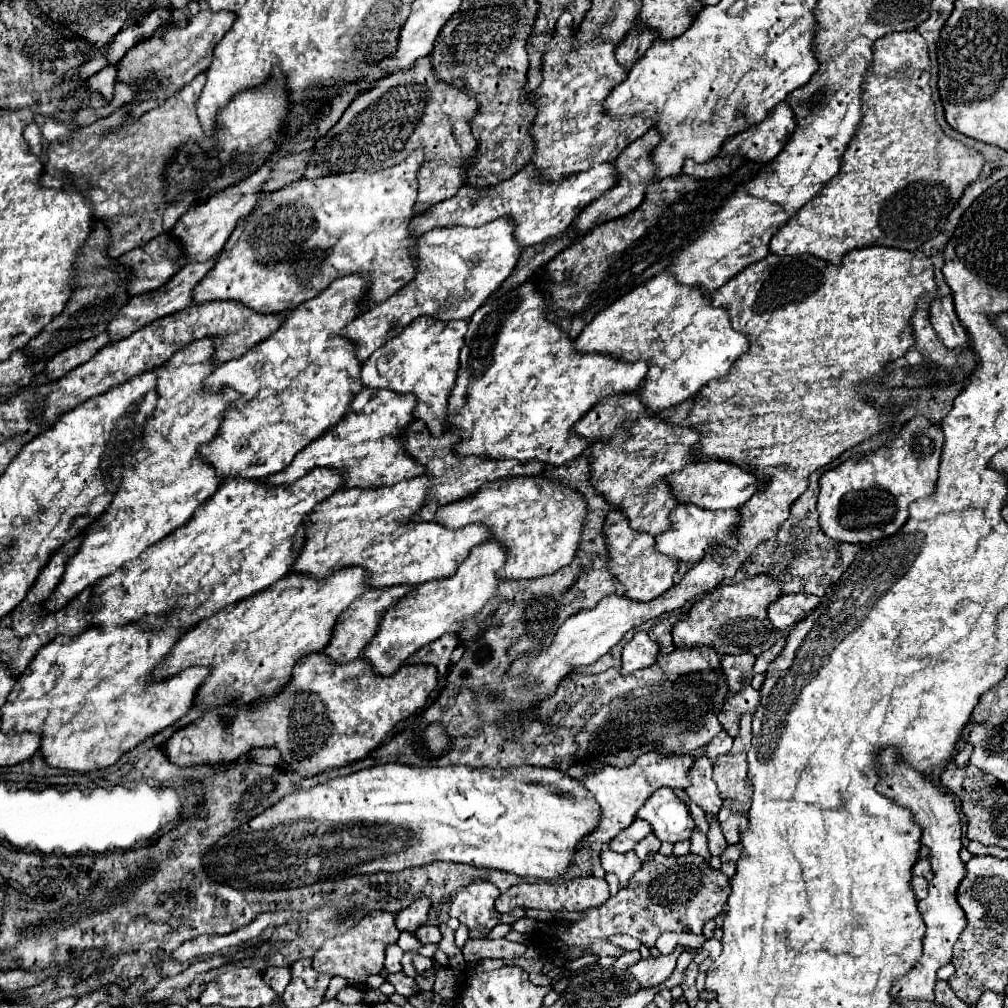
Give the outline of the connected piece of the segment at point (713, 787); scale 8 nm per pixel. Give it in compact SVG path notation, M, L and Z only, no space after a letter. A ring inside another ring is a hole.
M703 748L693 750L693 766L687 772L689 786L685 788L687 796L697 802L703 810L717 814L723 798L717 790L717 784L711 780L711 760L705 756Z

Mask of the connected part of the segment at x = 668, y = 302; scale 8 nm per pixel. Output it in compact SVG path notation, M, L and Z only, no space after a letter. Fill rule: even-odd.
M663 270L599 312L579 334L577 346L581 352L613 354L623 360L639 360L645 356L649 362L649 372L641 386L643 402L659 412L695 396L707 382L725 376L733 362L749 350L749 338L731 328L727 308L713 306L711 296L707 296L699 286L683 286L675 280L671 270Z

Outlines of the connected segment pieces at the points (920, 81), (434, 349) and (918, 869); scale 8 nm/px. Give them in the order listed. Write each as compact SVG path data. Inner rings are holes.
M895 32L875 42L873 64L863 80L863 120L857 134L849 142L847 152L843 154L841 170L783 228L779 228L769 244L773 254L813 254L839 266L843 256L855 248L893 246L917 250L941 232L963 190L979 178L983 154L969 150L959 140L943 134L935 120L929 70L931 62L927 42L919 32Z
M433 316L413 320L363 362L363 384L371 388L389 388L395 392L413 392L417 396L415 418L427 422L433 436L443 436L443 432L447 432L447 404L457 380L459 352L465 342L465 332L467 320L443 322Z
M919 858L919 860L917 860L917 864L913 866L913 874L915 874L915 876L923 876L923 878L927 878L927 882L929 882L929 880L933 878L929 858Z

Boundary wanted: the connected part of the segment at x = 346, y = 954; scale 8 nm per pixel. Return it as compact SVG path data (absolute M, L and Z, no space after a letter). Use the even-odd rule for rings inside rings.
M373 910L361 918L355 926L351 926L341 936L333 936L325 940L325 944L317 950L313 958L313 968L317 972L327 972L331 976L343 976L347 980L363 980L369 974L379 974L385 962L385 948L399 938L399 930L395 926L395 914L385 910Z

